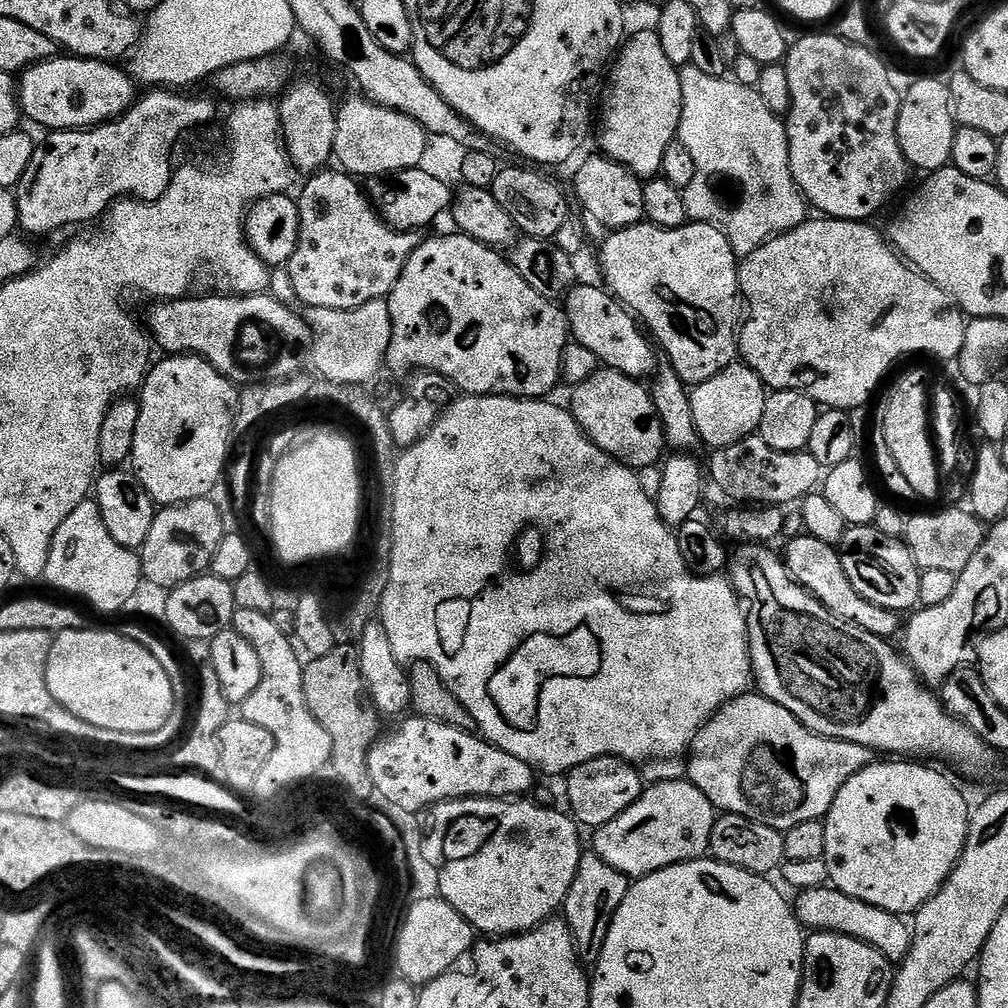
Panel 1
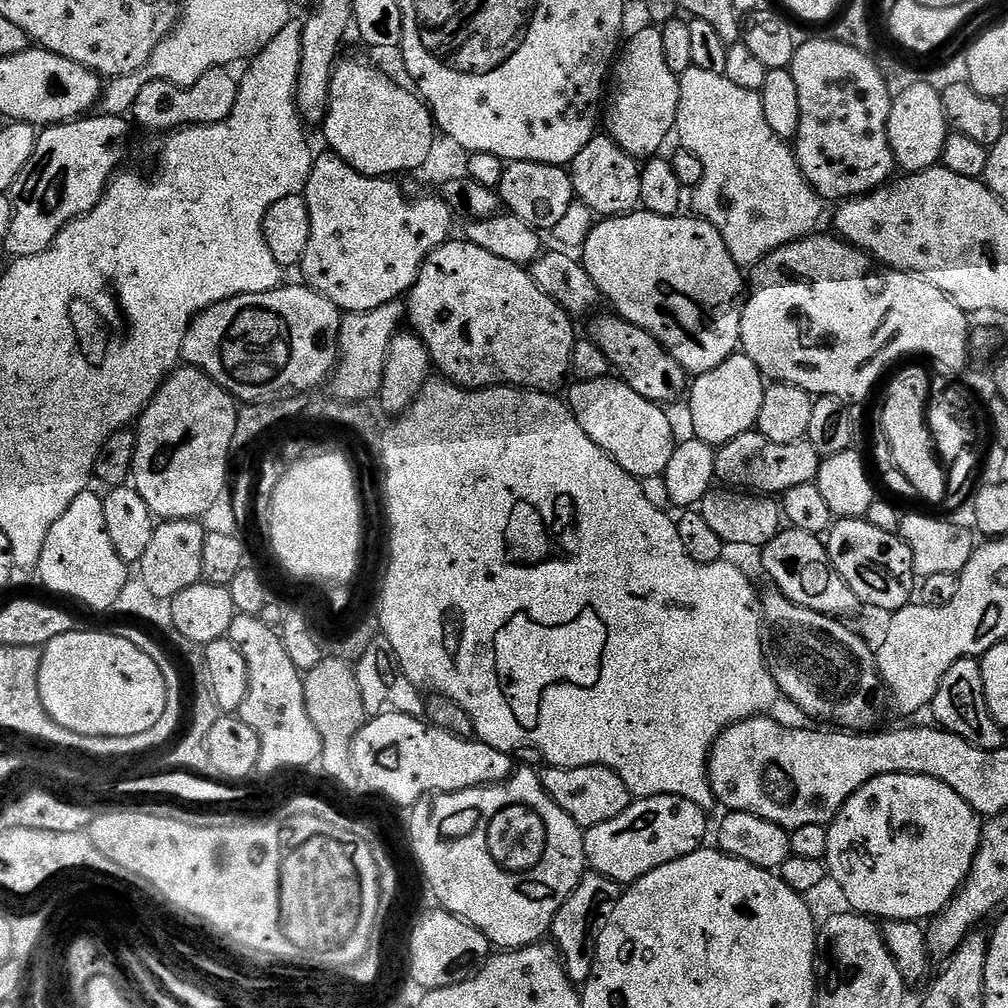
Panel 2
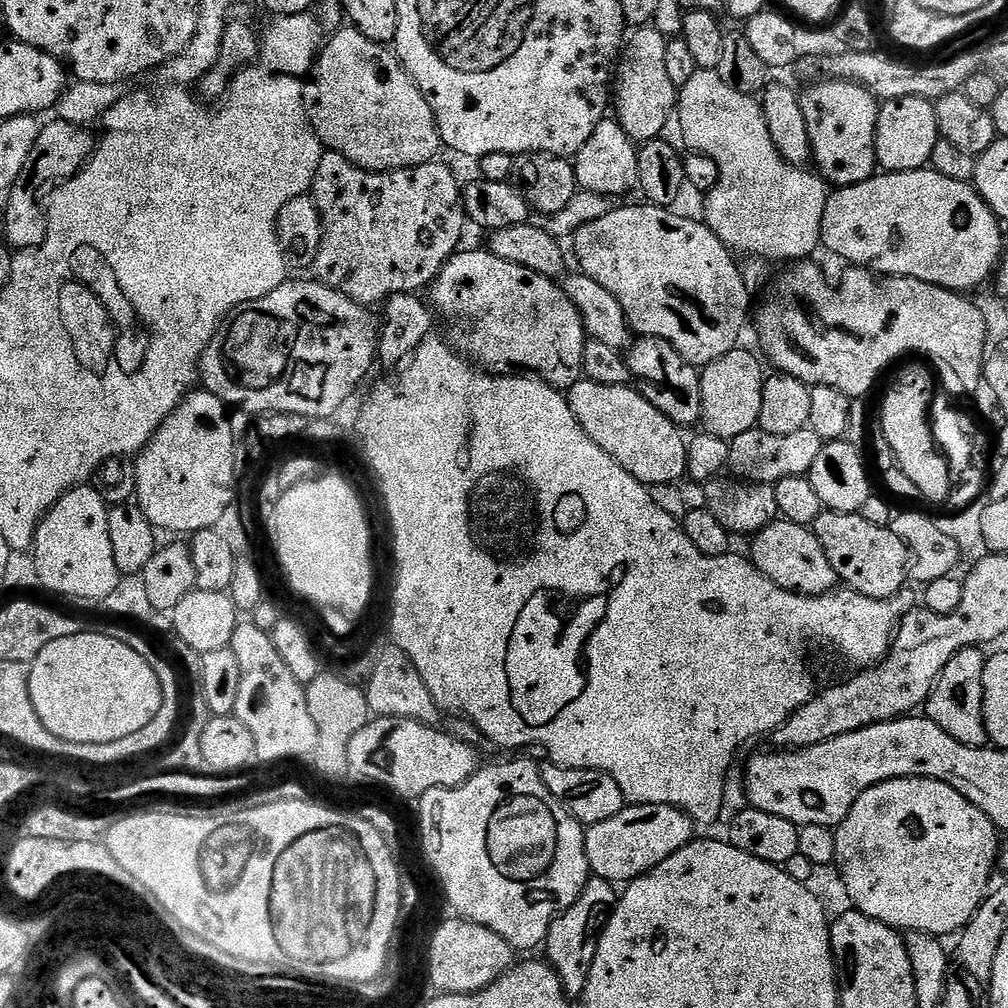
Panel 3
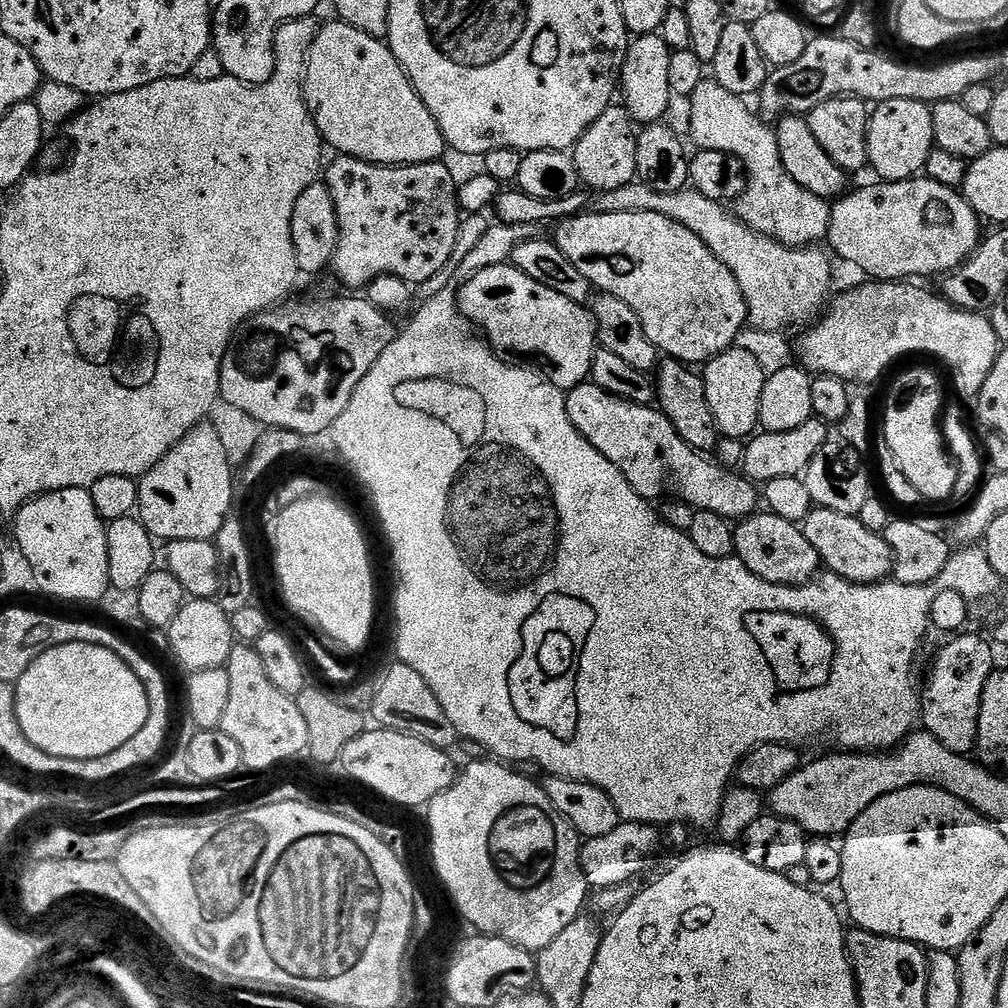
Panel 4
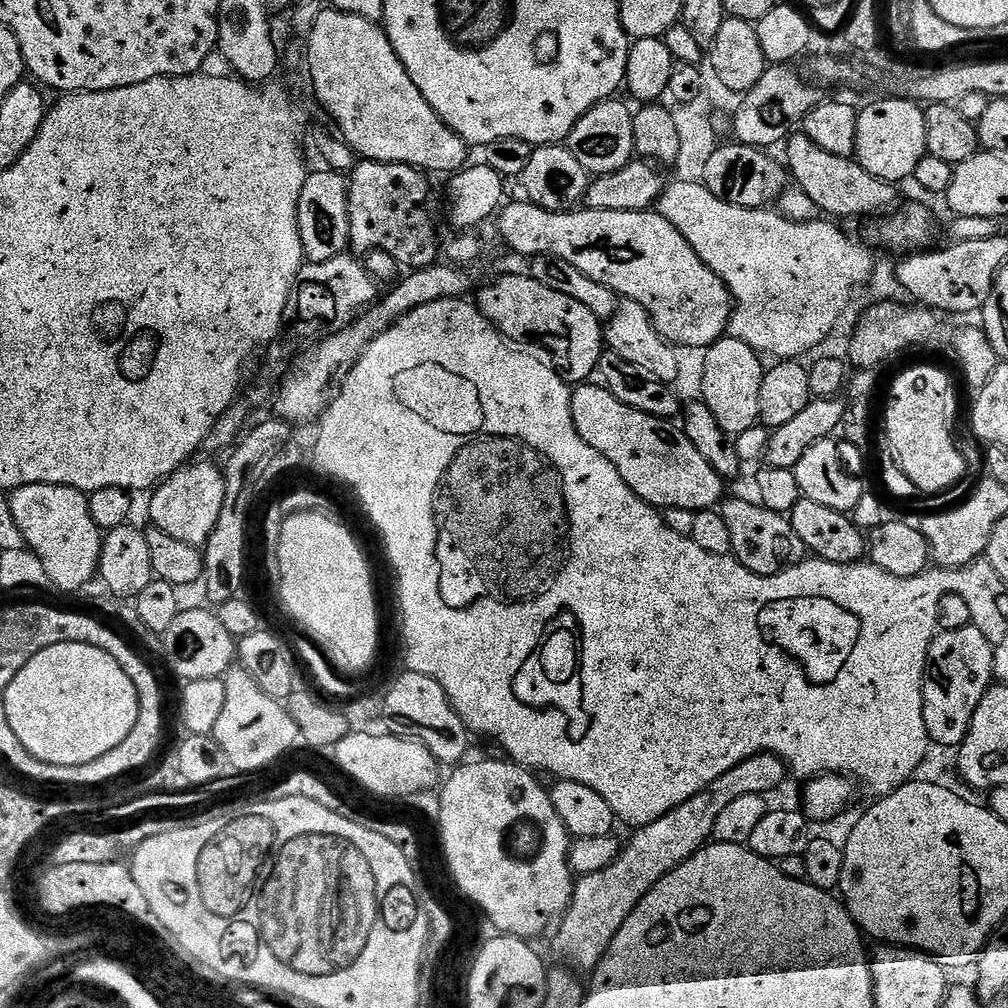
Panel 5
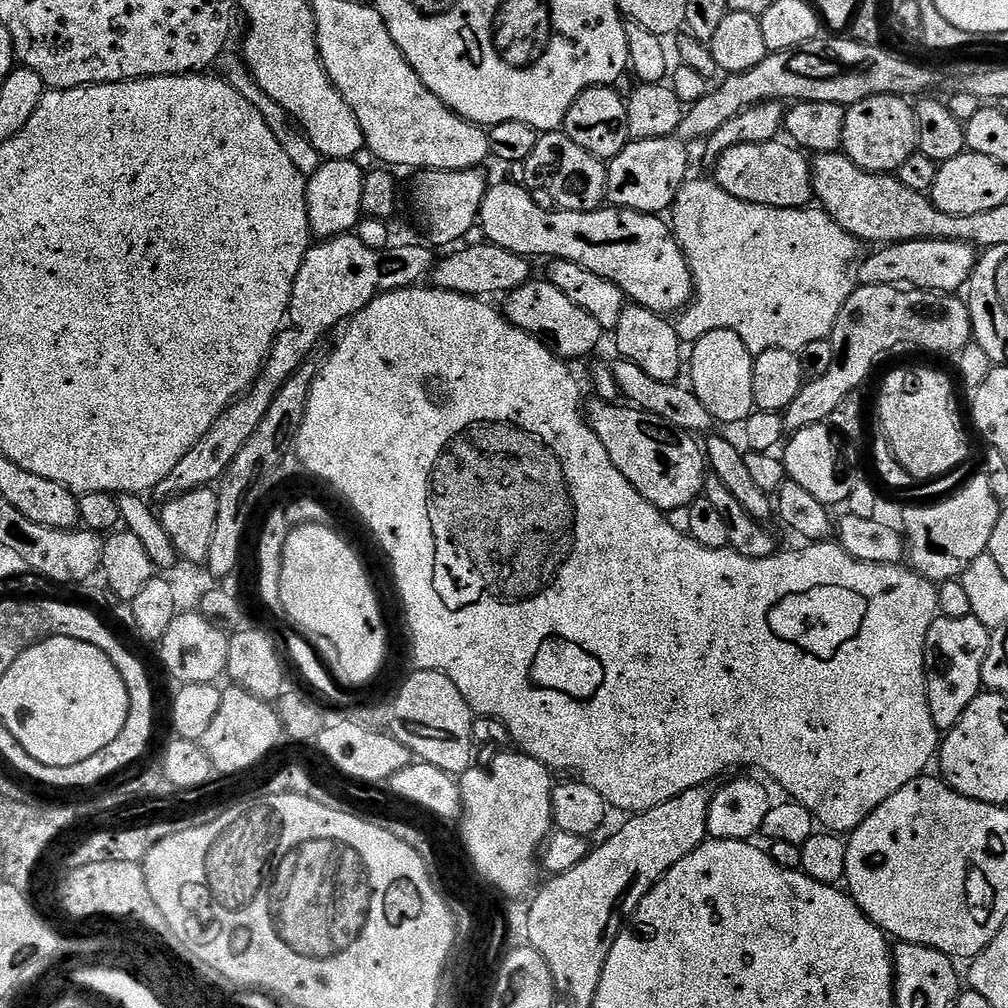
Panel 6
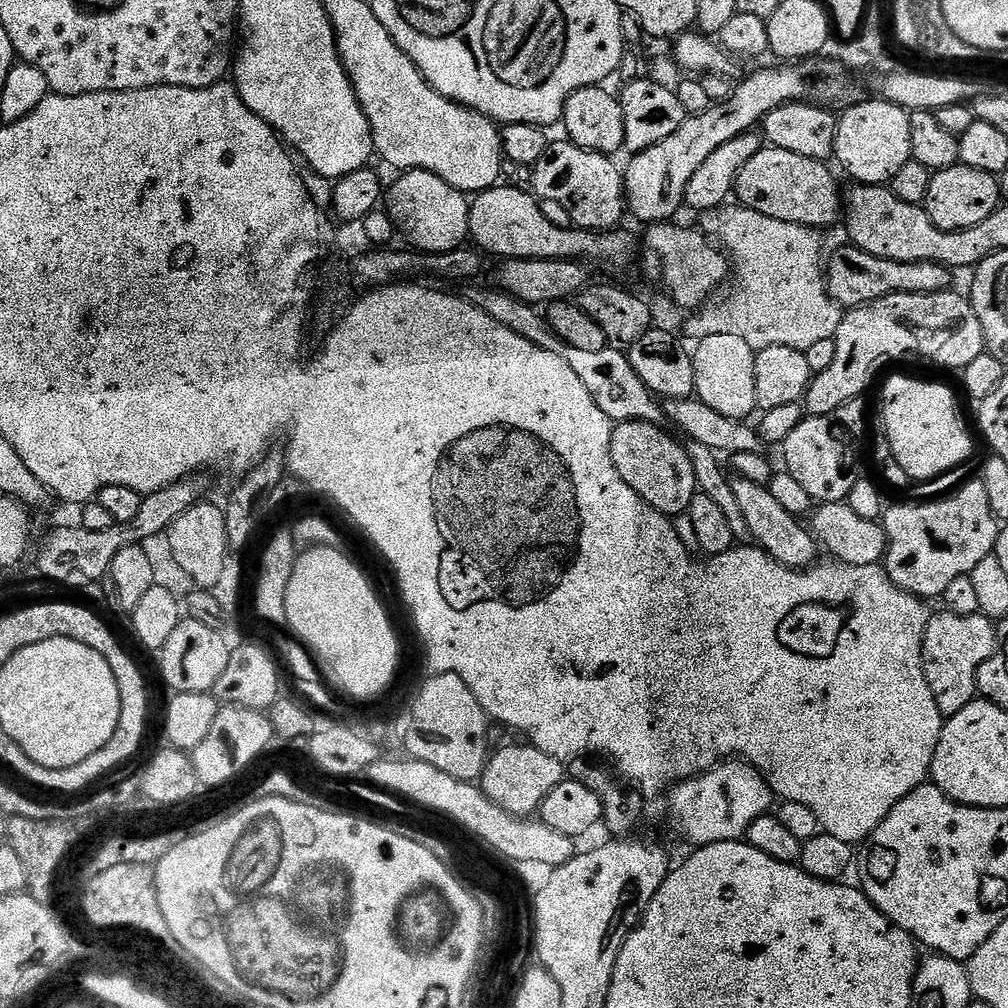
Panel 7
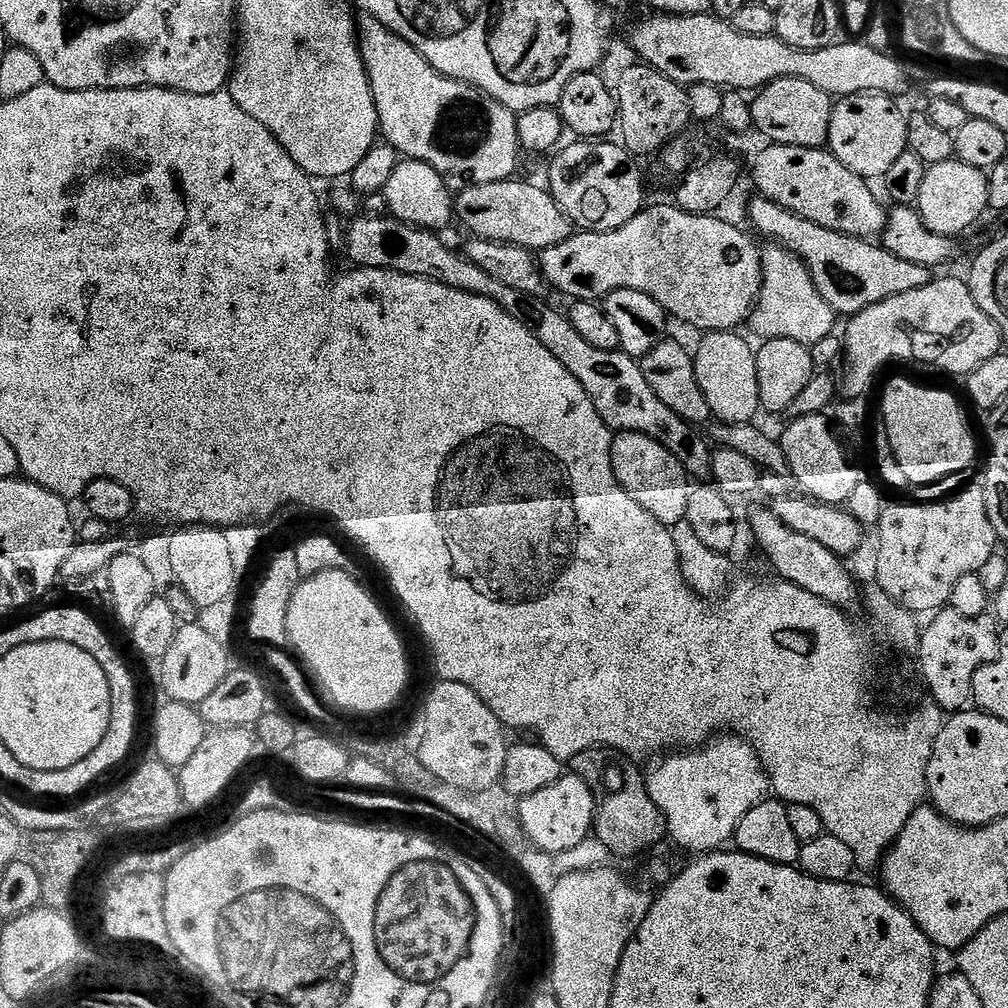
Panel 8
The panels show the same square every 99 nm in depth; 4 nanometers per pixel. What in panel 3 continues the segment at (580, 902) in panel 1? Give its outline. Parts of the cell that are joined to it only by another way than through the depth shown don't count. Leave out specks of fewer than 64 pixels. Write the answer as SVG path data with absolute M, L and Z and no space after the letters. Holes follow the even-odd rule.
M599 878L589 879L584 892L566 911L548 927L547 963L552 965L559 978L562 990L570 998L583 996L586 990L586 982L590 978L590 966L594 962L594 954L598 950L600 935L604 933L604 927L608 925L608 918L616 906L618 892L607 880Z

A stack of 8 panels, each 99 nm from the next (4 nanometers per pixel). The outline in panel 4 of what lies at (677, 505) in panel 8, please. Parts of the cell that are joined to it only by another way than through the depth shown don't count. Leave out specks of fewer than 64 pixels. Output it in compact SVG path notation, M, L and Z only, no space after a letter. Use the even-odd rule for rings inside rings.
M591 382L567 389L564 401L566 414L570 414L570 422L574 422L578 434L594 450L610 458L622 470L626 482L645 500L685 500L691 508L725 516L730 522L739 522L757 511L757 485L747 476L737 475L733 469L690 447L659 407L616 397Z

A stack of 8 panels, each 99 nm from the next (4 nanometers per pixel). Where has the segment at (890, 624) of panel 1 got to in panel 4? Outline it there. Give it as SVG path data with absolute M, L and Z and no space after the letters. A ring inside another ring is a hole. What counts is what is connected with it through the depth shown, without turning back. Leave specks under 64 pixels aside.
M760 510L751 516L745 516L735 525L736 550L734 555L750 569L758 578L775 584L803 584L815 577L821 571L820 555L810 542L806 542L806 534L799 523L792 523L786 518L778 517L769 510Z

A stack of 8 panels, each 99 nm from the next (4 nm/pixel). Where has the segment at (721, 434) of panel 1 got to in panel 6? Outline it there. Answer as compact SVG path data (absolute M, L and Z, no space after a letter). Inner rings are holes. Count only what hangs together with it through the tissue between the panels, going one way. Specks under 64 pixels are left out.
M728 329L712 330L691 345L692 350L692 382L690 388L706 406L713 421L724 424L743 425L754 412L754 355L746 348L746 342L738 334Z

